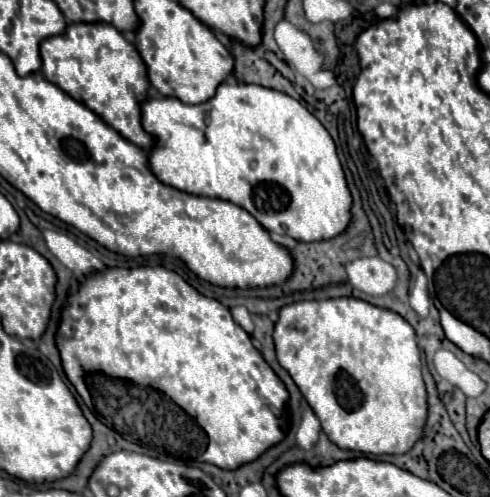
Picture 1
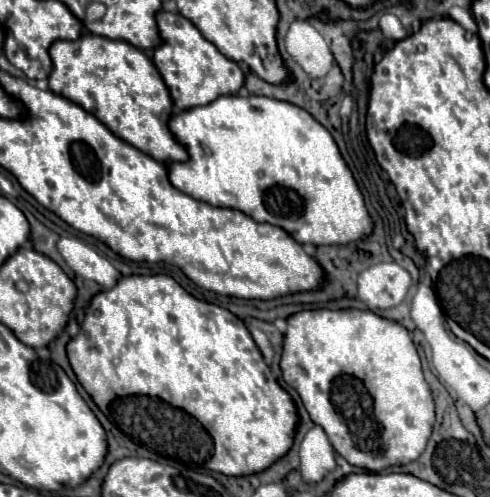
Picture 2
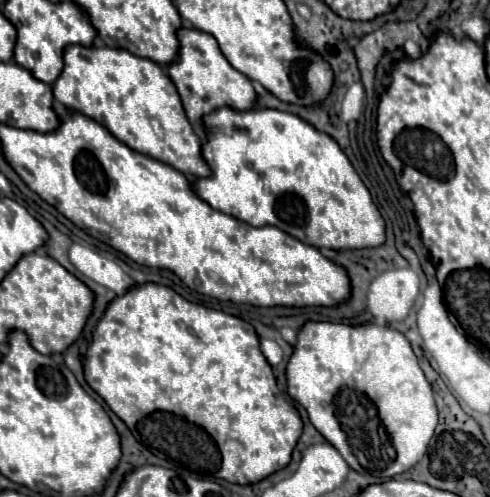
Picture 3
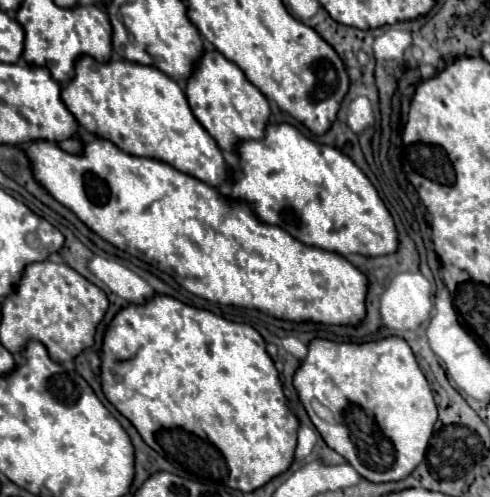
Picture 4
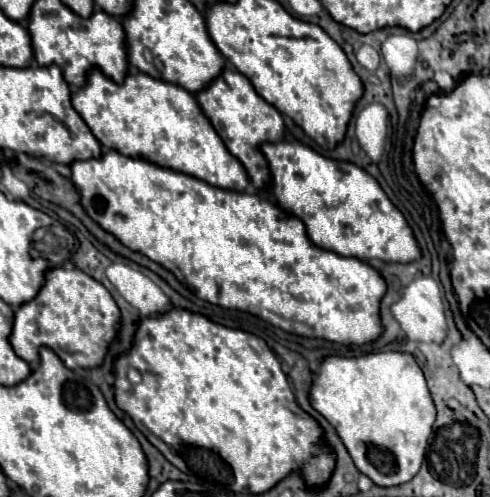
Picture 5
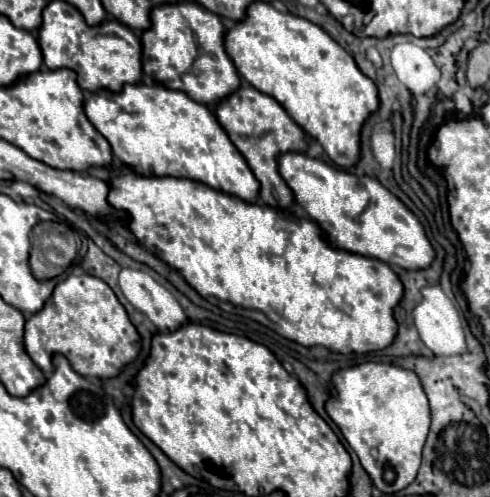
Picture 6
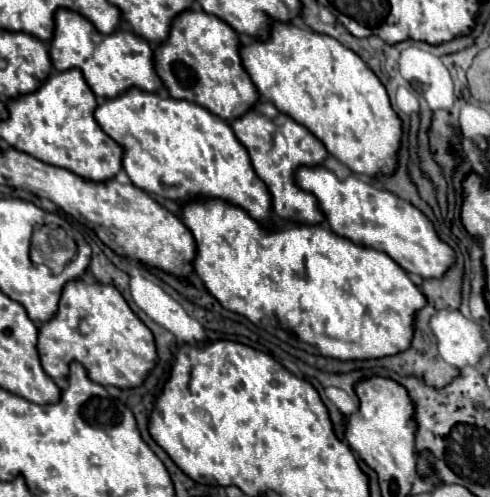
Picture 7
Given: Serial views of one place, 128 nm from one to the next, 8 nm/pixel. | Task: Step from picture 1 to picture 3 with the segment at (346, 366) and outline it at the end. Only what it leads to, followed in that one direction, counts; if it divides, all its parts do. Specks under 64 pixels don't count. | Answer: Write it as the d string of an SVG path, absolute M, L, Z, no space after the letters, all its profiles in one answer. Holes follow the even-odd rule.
M310 320L298 332L286 380L288 394L306 408L314 428L348 460L352 470L388 480L426 454L438 410L432 388L402 332L374 322L350 326Z

